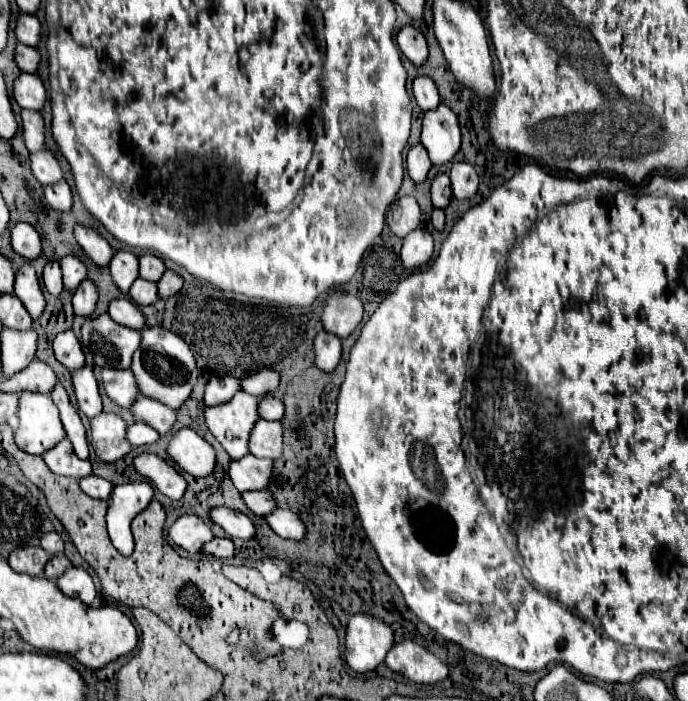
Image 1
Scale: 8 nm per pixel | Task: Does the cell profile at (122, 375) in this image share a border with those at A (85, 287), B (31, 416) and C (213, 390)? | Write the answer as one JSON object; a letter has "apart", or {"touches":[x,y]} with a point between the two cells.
{"A":"apart","B":"apart","C":"apart"}

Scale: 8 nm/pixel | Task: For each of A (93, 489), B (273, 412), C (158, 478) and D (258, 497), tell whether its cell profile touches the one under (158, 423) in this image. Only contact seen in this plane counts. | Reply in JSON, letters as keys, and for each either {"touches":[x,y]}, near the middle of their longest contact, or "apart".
{"A":"apart","B":"apart","C":"apart","D":"apart"}

